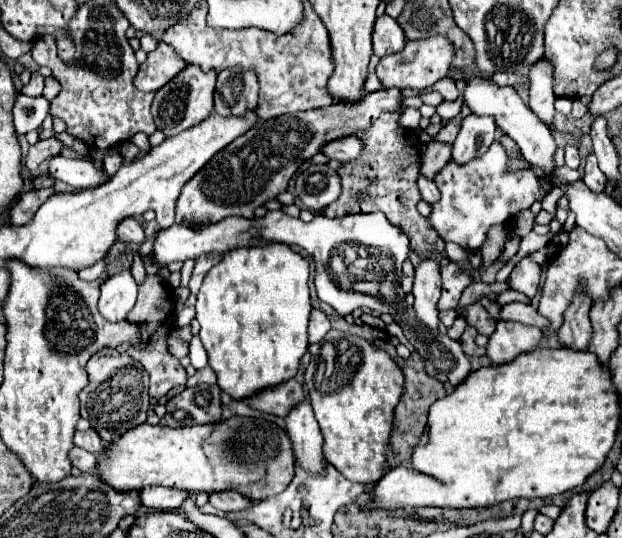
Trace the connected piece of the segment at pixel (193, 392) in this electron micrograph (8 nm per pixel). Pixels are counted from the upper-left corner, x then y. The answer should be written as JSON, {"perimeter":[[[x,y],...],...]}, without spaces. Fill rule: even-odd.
{"perimeter":[[[196,385],[186,387],[166,403],[166,415],[162,425],[182,427],[198,423],[216,423],[222,415],[220,387],[218,385]]]}

